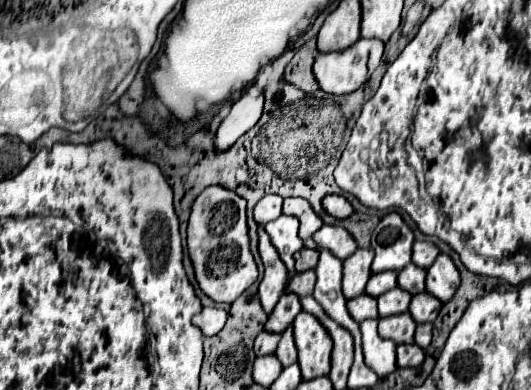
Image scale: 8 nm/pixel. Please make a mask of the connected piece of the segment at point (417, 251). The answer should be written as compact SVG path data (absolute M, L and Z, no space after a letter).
M415 242L413 246L413 264L421 268L429 268L439 256L439 248L433 242Z

